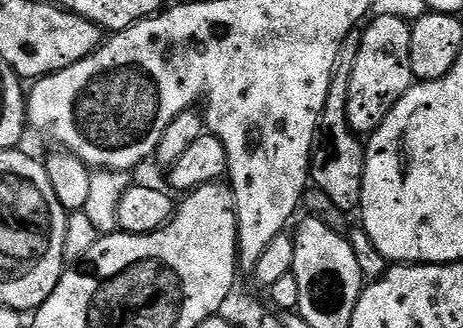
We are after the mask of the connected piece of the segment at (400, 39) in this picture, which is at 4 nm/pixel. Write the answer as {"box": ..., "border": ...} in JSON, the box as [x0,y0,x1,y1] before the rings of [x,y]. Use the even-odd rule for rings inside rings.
{"box":[347,16,413,136],"border":[[[381,16],[380,18],[372,17],[366,26],[367,30],[362,31],[361,48],[355,57],[347,89],[347,123],[351,131],[360,136],[370,136],[377,128],[381,128],[385,116],[389,116],[397,100],[401,100],[401,96],[405,96],[405,92],[413,85],[411,61],[409,60],[412,23],[401,20],[397,16]]]}

